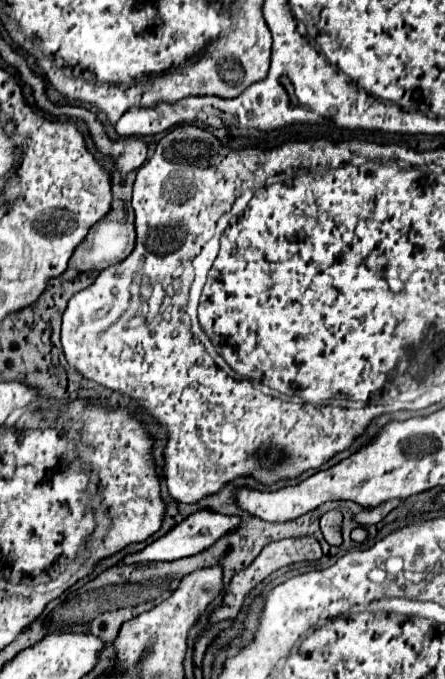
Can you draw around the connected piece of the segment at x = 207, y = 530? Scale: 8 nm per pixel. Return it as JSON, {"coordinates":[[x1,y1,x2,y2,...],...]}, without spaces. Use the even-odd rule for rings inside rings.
{"coordinates":[[199,510,199,512,191,514,189,518,185,518,181,524,177,524,163,538,159,538,153,544,149,544,145,550,141,550,141,552,137,552,133,556,127,556,125,564,131,564,131,562,153,562,153,560,171,562,171,560,179,560,179,558,185,558,185,556,195,556,197,552,203,552,205,548,211,548,221,536,237,530,241,526,241,522,243,520,239,516,223,516,223,514,217,514,217,512,211,512,211,510]]}

